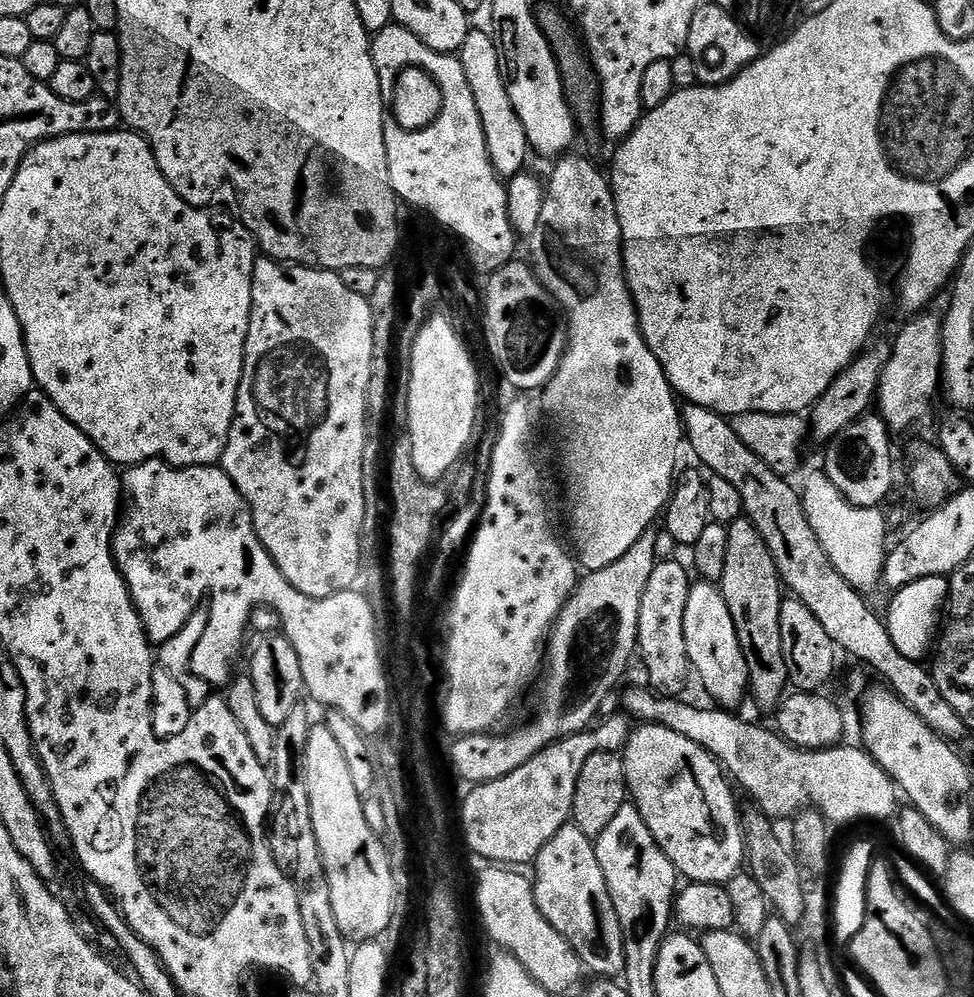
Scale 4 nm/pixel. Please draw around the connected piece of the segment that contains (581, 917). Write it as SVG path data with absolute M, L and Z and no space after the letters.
M573 822L565 824L534 861L536 876L532 880L534 898L542 918L570 942L574 954L596 978L623 977L626 966L626 946L622 942L622 926L618 922L618 910L610 898L602 866L598 866L598 854L594 840Z

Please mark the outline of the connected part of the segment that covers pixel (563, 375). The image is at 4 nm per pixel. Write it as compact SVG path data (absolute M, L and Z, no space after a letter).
M575 154L561 155L559 159L555 161L556 169L552 172L552 177L547 177L546 180L546 191L544 194L544 205L542 206L542 222L538 226L534 237L534 243L536 243L536 249L532 252L532 258L530 257L531 263L534 265L535 273L537 278L540 280L542 286L547 290L553 298L556 299L560 305L564 316L567 319L568 324L568 344L567 351L564 357L561 359L561 364L557 368L557 372L553 375L553 378L547 385L542 389L542 395L544 395L544 408L552 415L554 423L560 427L560 460L564 463L564 484L568 487L568 504L572 507L572 540L576 543L574 547L575 555L578 557L579 563L582 565L585 573L597 572L602 570L606 566L610 566L610 562L618 562L618 558L622 558L622 554L626 554L626 550L630 550L630 546L634 546L634 542L638 542L638 538L642 538L642 534L646 534L648 528L653 527L661 519L662 513L665 508L668 507L668 501L672 499L672 490L674 487L674 481L677 479L676 476L676 455L680 452L680 444L682 448L682 441L685 439L686 433L682 423L682 408L678 403L677 397L674 395L672 390L672 383L666 378L664 373L664 367L658 362L658 358L654 358L654 354L650 350L650 346L646 342L646 338L642 334L640 329L640 316L636 312L636 299L632 296L631 290L628 288L628 280L624 276L624 239L622 238L622 230L620 229L620 216L616 212L616 194L612 190L609 177L604 176L600 173L600 168L592 160L587 160L584 156L574 156Z

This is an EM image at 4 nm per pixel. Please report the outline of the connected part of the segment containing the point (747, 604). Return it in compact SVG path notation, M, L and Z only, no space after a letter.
M740 517L727 527L726 568L723 570L723 578L720 581L721 594L727 602L732 614L739 644L749 667L749 685L751 699L756 699L760 708L779 708L781 701L786 696L784 687L789 687L788 667L782 650L781 636L781 606L784 601L782 581L777 570L776 560L770 554L769 547L765 544L765 538L757 530L755 525L747 517Z

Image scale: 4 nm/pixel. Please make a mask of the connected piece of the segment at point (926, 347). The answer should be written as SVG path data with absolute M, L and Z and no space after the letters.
M916 314L897 334L892 357L884 364L878 393L878 415L892 434L908 432L932 412L932 399L942 388L944 371L944 325L941 317Z

